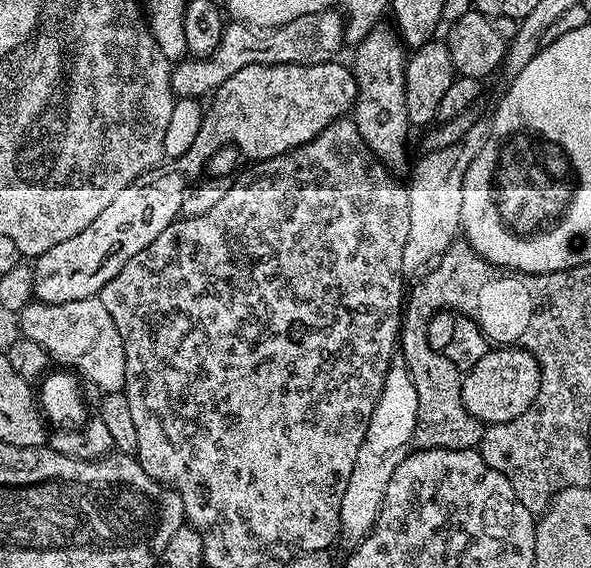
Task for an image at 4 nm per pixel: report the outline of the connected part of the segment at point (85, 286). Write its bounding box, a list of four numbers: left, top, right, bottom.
[33,60,357,304]

